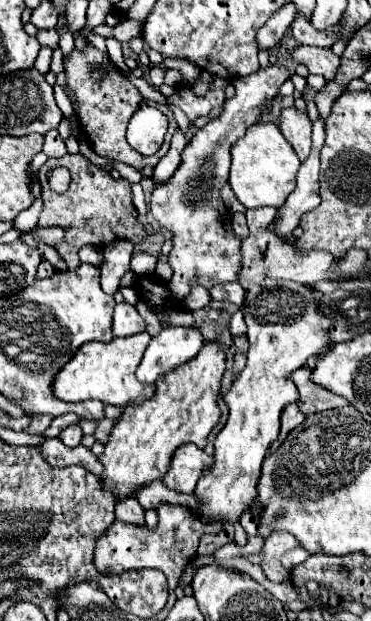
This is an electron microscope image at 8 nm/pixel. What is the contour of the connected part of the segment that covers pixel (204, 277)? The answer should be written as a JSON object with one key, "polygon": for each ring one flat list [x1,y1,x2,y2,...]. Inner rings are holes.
{"polygon":[[277,65,267,69,259,69,247,77,235,77,233,87,237,89,233,99,225,101,223,113,201,127,191,143,183,151,183,161,175,175,169,179,165,187,157,187,151,195,151,213,159,221,161,227,173,233,173,251,169,253,169,265,173,267,173,277,167,281,169,289,179,297,187,297,187,293,195,285,203,285,211,289,219,283,229,283,239,279,241,271,241,241,231,229,231,215,223,205,219,191,229,179,231,153,229,149,237,139,241,139,247,127,261,121,259,107,273,99,279,87,289,79,289,71]]}

